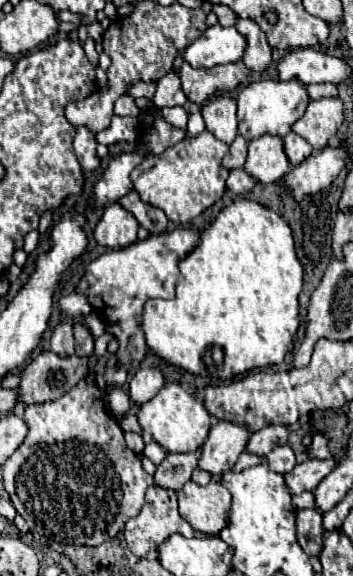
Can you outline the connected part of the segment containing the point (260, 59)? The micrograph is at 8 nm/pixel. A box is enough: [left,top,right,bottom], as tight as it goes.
[236,18,272,72]

